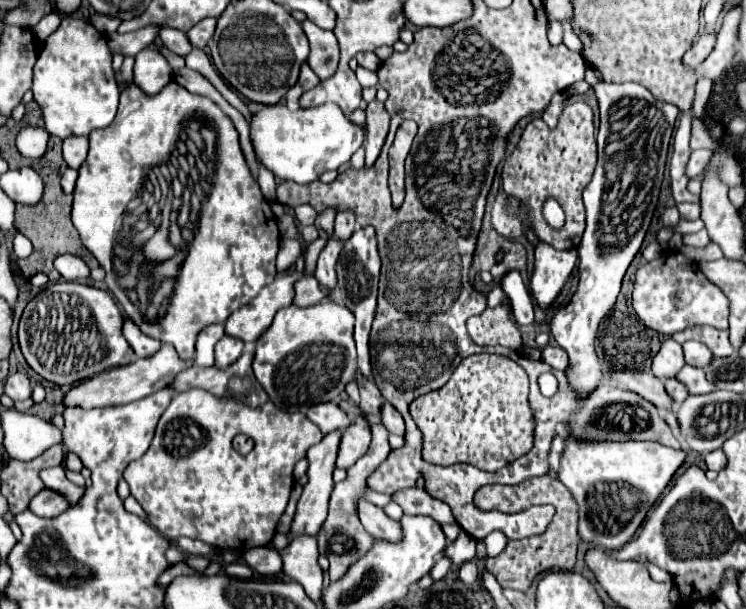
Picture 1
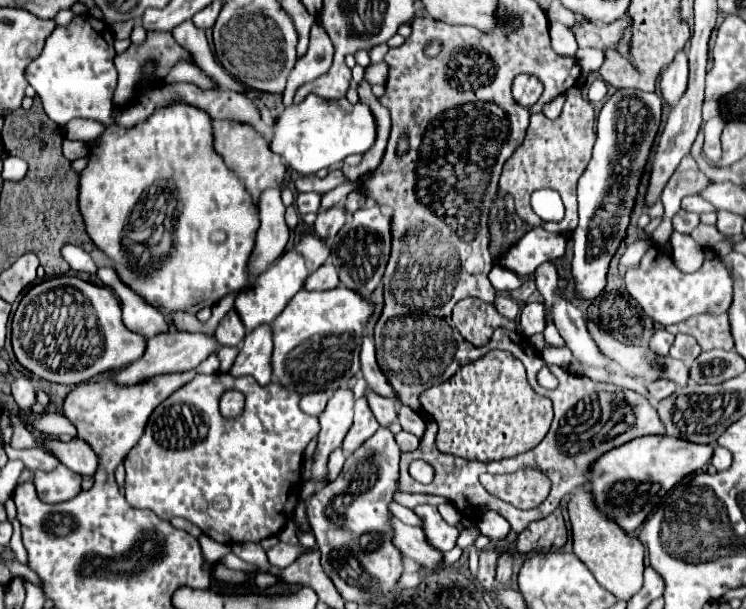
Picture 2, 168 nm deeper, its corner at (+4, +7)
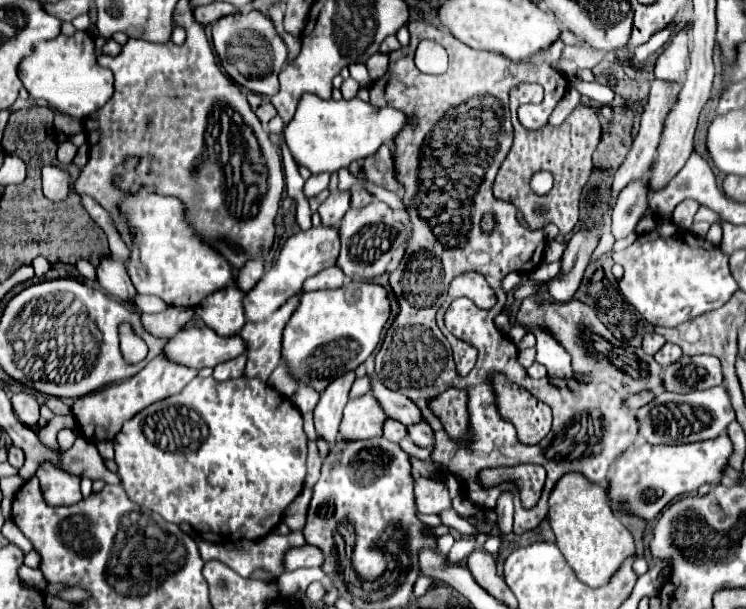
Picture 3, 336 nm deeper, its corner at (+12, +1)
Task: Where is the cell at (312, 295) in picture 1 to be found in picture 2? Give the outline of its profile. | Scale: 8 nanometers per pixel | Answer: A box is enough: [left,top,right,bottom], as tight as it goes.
[304,262,340,290]

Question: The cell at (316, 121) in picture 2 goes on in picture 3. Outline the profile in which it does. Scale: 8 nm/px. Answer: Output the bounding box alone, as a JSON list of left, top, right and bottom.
[284,94,408,174]

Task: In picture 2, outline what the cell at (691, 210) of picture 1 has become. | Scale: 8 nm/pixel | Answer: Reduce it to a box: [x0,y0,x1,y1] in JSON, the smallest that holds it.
[682,196,716,214]

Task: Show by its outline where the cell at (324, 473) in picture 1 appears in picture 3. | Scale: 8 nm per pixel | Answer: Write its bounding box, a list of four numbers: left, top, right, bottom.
[314,372,356,442]

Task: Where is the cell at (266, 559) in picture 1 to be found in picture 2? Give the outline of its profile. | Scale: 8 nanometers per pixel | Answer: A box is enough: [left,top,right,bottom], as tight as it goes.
[266,542,304,568]

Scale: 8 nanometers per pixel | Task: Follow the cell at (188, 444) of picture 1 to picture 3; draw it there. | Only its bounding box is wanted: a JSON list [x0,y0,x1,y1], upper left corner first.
[114,376,308,546]

